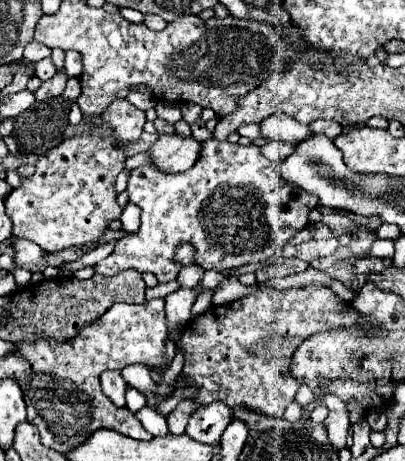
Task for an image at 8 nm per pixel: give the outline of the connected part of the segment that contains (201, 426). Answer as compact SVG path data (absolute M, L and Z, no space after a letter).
M223 402L199 406L185 428L185 434L203 444L219 444L223 430L231 422L231 410Z

